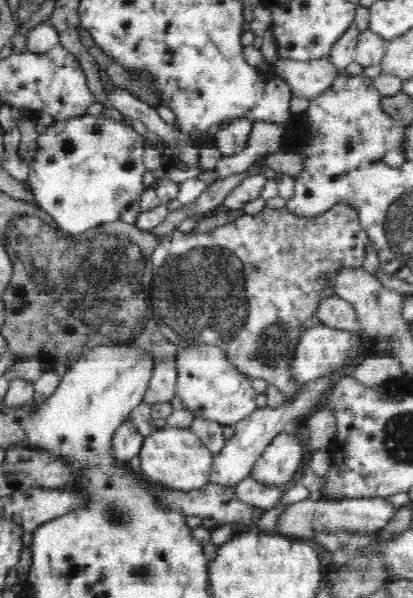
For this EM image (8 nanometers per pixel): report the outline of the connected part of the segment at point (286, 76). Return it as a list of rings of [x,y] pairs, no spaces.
[[[326,58],[311,62],[285,62],[278,59],[272,74],[287,82],[294,95],[313,100],[331,90],[335,81],[345,72],[344,68],[337,67]]]

